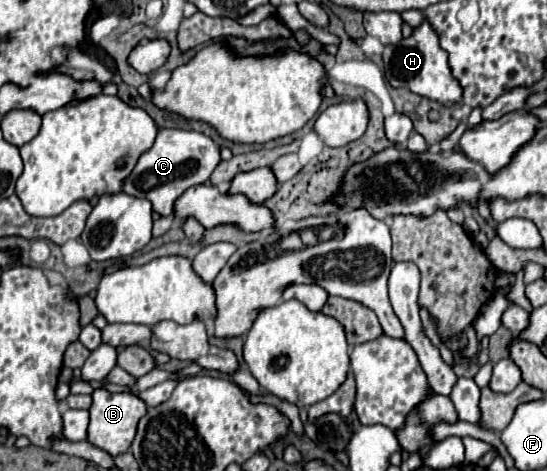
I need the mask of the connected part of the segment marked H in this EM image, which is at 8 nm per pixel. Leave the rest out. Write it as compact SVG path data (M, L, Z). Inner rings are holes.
M423 21L421 27L417 27L409 39L403 39L397 45L387 45L383 49L383 63L385 79L391 87L407 87L413 93L439 101L445 107L459 103L463 97L461 85L457 85L457 79L449 73L449 55L441 49L439 37L427 21Z

